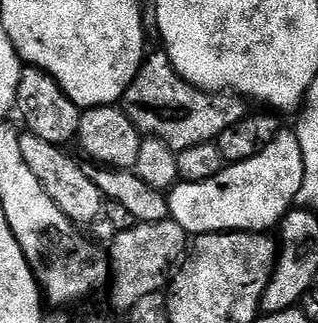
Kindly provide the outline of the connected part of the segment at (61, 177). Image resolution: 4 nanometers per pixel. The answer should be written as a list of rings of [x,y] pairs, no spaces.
[[[29,133],[19,134],[18,148],[20,149],[20,157],[24,157],[28,169],[32,169],[36,181],[40,181],[44,193],[48,193],[48,197],[52,197],[56,209],[60,209],[60,213],[69,217],[75,227],[86,229],[89,223],[100,219],[104,211],[104,200],[100,189],[96,189],[96,185],[88,177],[83,164],[80,165],[72,156],[65,155],[67,152],[63,148]]]

